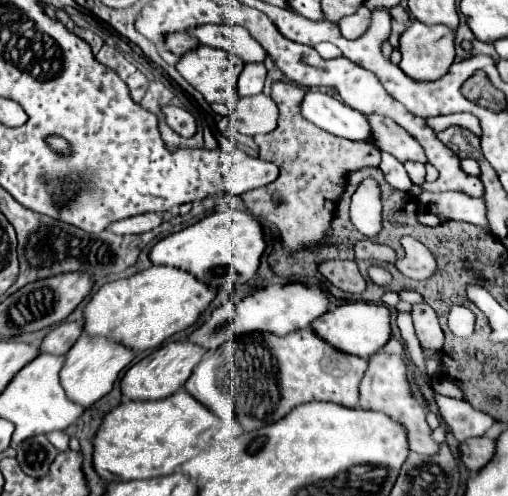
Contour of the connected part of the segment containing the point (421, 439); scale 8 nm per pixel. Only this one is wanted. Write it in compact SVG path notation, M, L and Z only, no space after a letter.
M384 350L370 356L370 366L368 366L368 370L366 370L366 374L360 382L360 408L384 412L390 418L394 418L396 422L400 422L408 432L408 444L410 444L412 452L426 454L426 456L438 454L440 444L432 440L432 428L426 422L424 404L420 404L412 394L412 386L410 386L410 380L408 380L408 368L406 368L404 356L386 354Z

